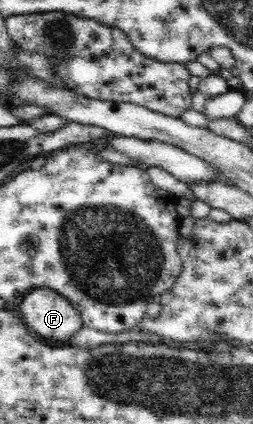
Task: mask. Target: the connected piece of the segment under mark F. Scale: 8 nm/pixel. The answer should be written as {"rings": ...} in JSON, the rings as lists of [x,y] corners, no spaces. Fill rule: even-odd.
{"rings":[[[48,288],[30,291],[19,306],[23,323],[43,342],[70,341],[83,328],[80,313],[68,300]]]}

